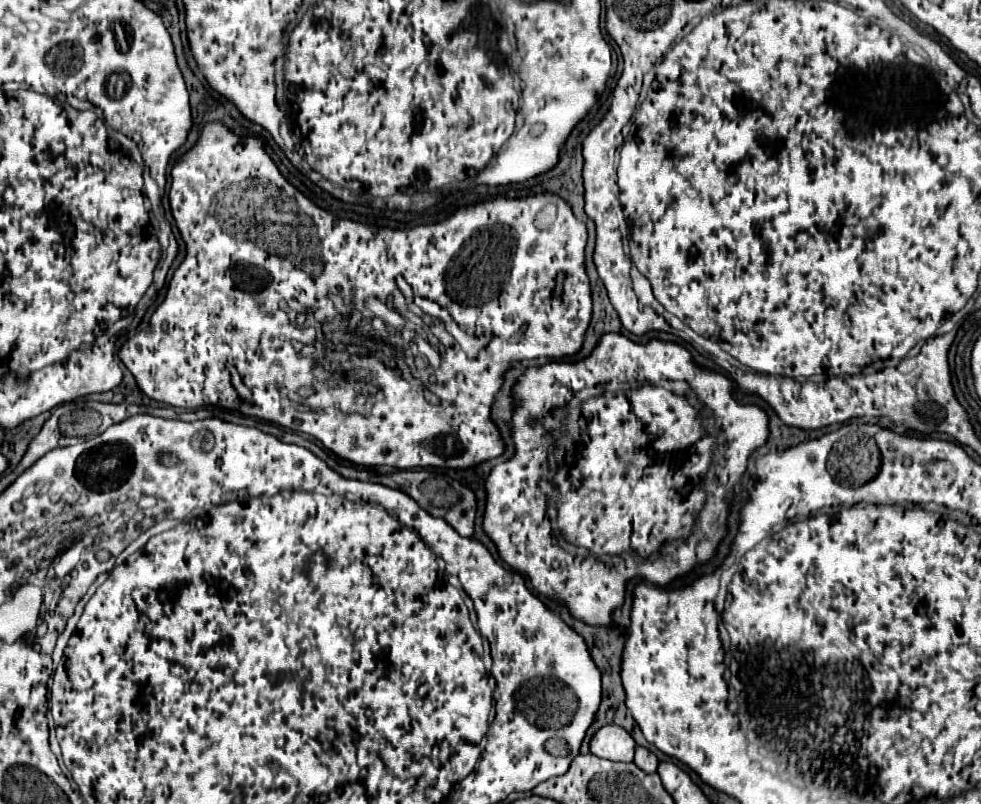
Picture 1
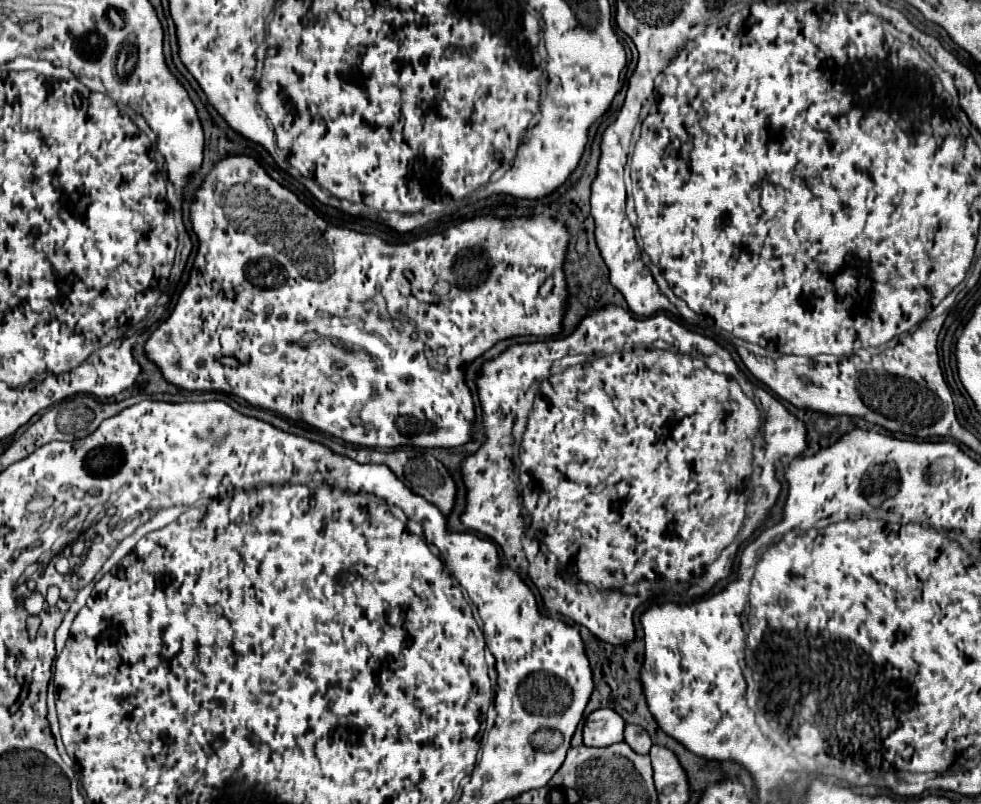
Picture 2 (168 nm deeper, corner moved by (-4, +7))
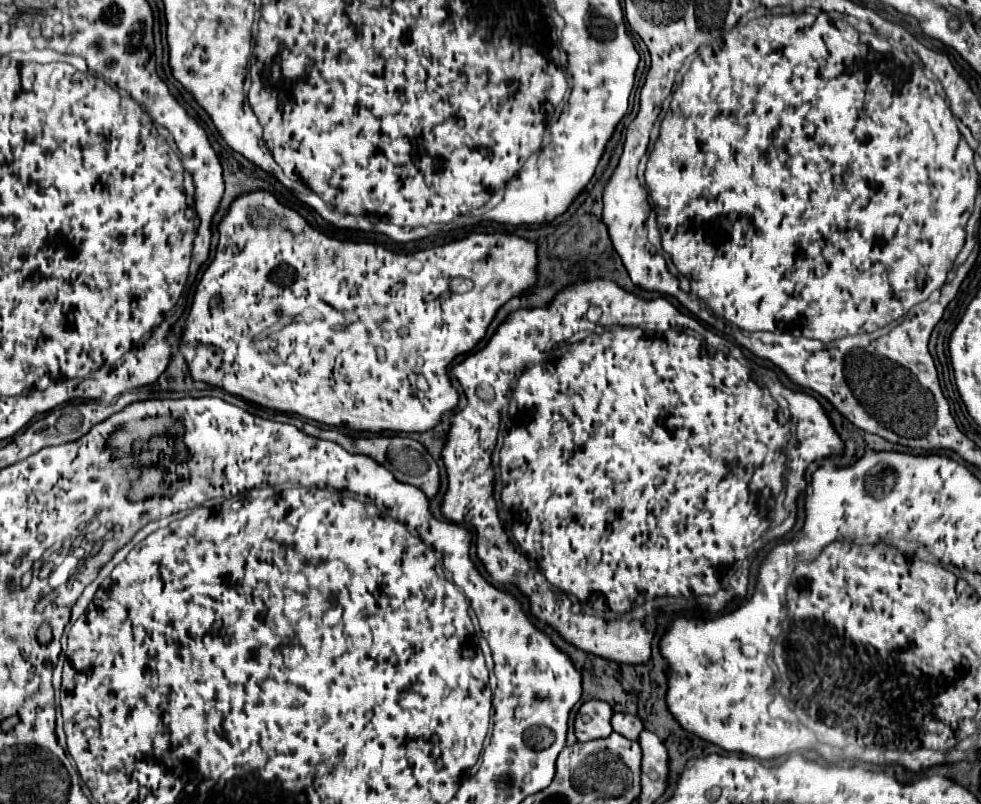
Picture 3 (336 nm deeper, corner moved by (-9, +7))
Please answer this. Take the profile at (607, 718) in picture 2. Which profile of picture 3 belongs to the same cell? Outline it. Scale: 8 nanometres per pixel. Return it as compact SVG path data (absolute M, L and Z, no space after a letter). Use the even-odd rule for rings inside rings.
M600 700L584 702L574 718L576 738L580 742L588 742L588 740L610 736L612 732L610 718L612 718L612 708L606 702Z

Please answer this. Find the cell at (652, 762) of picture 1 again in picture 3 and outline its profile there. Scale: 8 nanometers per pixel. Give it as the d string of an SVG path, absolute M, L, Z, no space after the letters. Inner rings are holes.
M614 712L612 714L612 728L618 734L624 734L630 740L638 740L638 734L642 732L642 722L638 716L624 714L624 712Z

